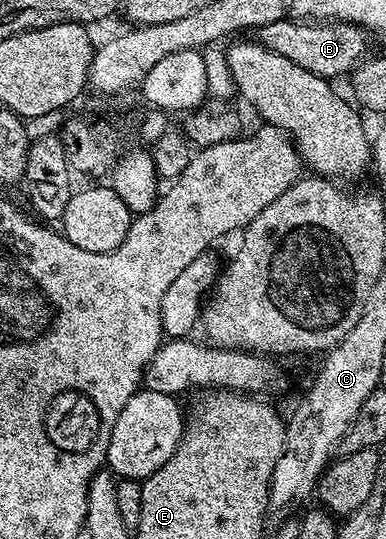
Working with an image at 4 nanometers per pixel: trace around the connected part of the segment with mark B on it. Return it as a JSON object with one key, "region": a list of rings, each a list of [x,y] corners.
{"region":[[[279,21],[266,23],[258,30],[259,45],[274,55],[282,55],[282,59],[290,59],[290,63],[298,63],[298,67],[306,67],[306,71],[314,75],[329,79],[337,79],[343,73],[351,74],[369,56],[368,41],[370,42],[369,34],[356,25],[347,25],[345,21]]]}

